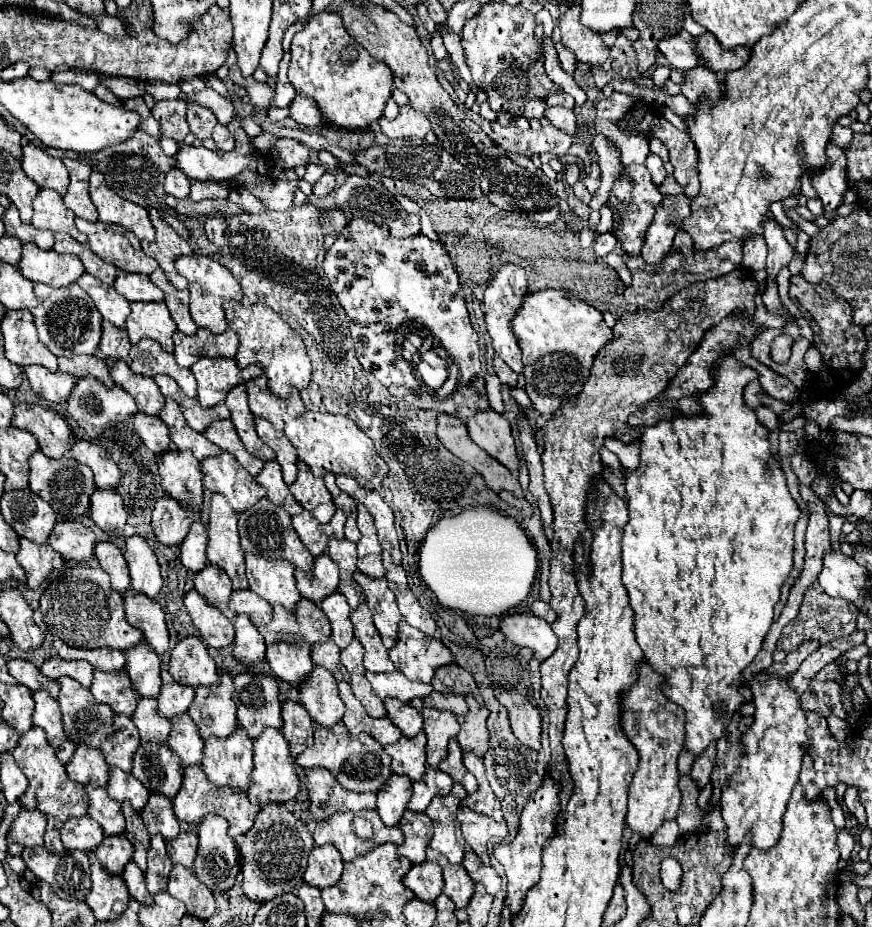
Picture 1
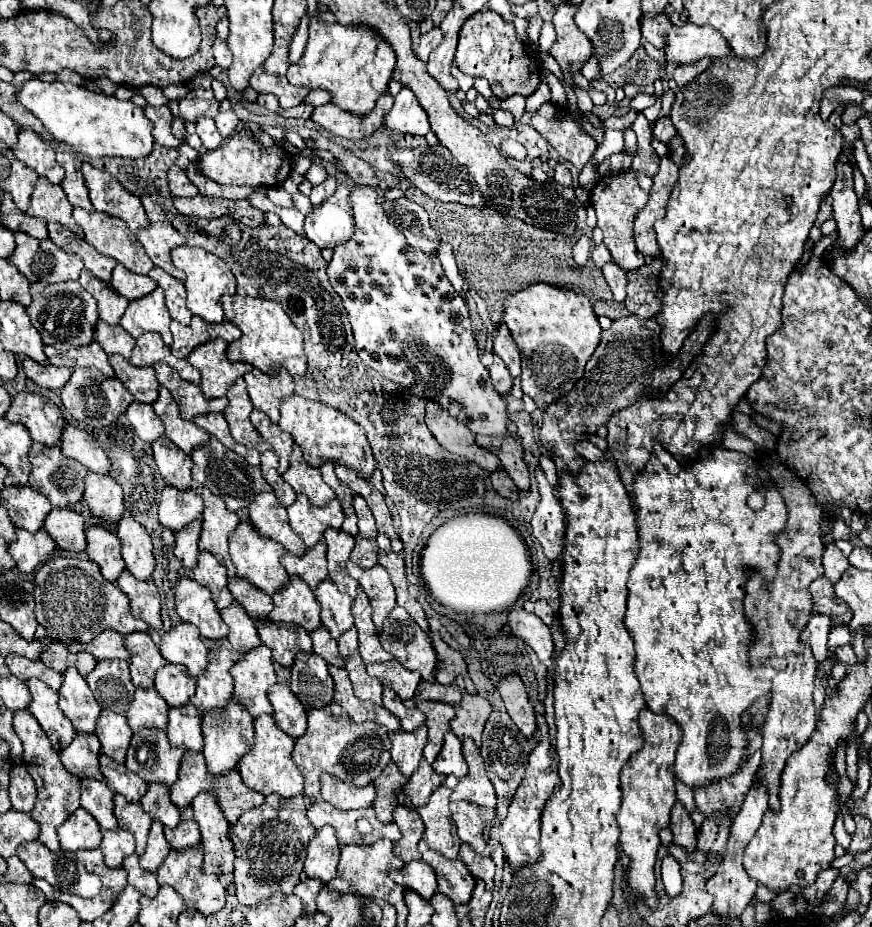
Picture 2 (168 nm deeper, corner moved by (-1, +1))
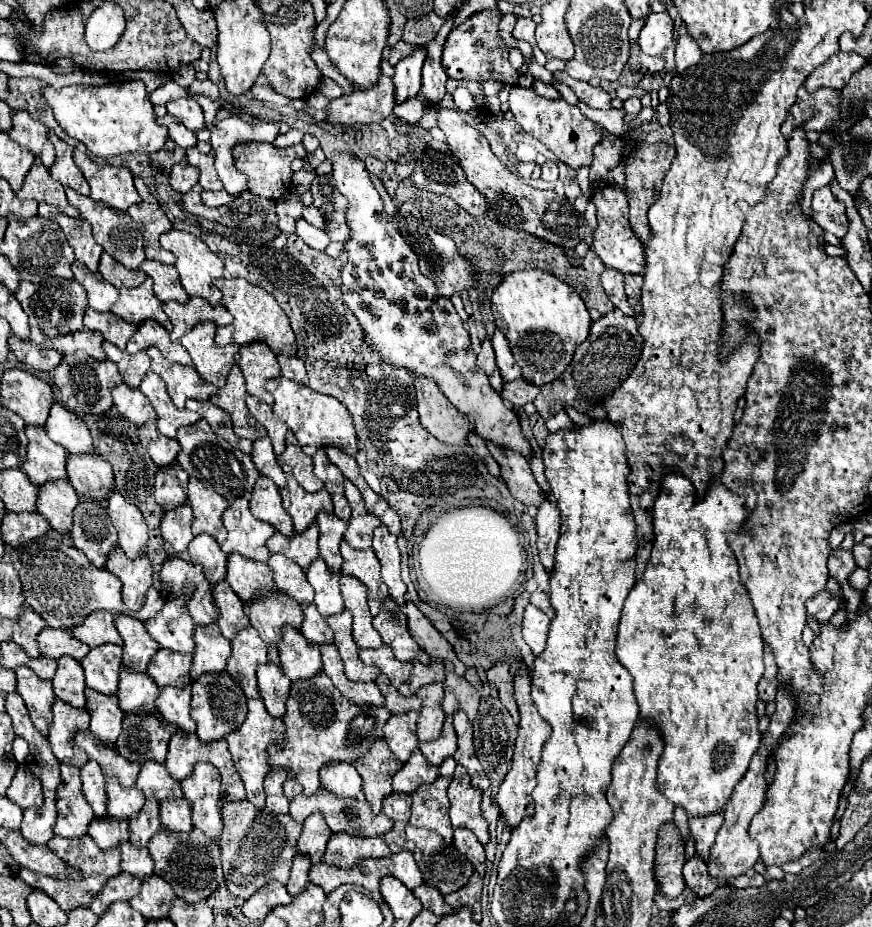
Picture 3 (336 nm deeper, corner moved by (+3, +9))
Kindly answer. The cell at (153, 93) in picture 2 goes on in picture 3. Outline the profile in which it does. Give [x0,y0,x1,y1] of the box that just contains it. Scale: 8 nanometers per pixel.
[165,98,205,132]

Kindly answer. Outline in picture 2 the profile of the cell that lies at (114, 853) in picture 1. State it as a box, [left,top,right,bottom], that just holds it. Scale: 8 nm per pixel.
[101,830,135,868]

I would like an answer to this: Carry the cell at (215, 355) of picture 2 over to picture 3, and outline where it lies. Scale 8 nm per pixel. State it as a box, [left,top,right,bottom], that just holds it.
[181,320,239,388]

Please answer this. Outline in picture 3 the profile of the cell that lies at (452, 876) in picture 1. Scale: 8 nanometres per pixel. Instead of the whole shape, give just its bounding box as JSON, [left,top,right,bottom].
[405,824,473,894]

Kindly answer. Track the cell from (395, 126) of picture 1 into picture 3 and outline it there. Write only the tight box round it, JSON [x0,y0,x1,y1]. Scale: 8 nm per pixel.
[393,46,427,104]

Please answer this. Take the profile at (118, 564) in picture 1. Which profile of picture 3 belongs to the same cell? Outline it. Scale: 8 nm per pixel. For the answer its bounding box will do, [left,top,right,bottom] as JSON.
[69,500,117,568]

